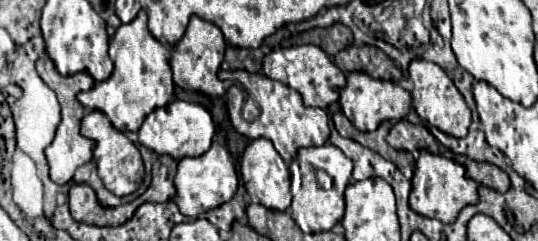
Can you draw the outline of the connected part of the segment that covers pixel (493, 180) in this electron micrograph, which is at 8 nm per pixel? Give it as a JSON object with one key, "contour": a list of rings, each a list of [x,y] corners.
{"contour":[[[459,155],[459,163],[467,169],[467,175],[477,181],[479,185],[485,185],[485,187],[491,187],[499,193],[505,193],[509,187],[511,187],[511,181],[507,177],[505,171],[501,171],[497,165],[493,163],[479,163],[479,161],[473,161],[465,155]]]}

